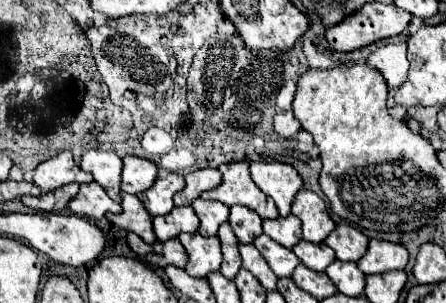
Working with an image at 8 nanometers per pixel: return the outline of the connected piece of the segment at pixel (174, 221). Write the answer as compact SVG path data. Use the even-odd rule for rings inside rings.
M191 206L173 208L165 216L155 216L153 226L155 226L155 234L159 240L171 240L183 232L189 232L189 234L197 232L199 218Z

